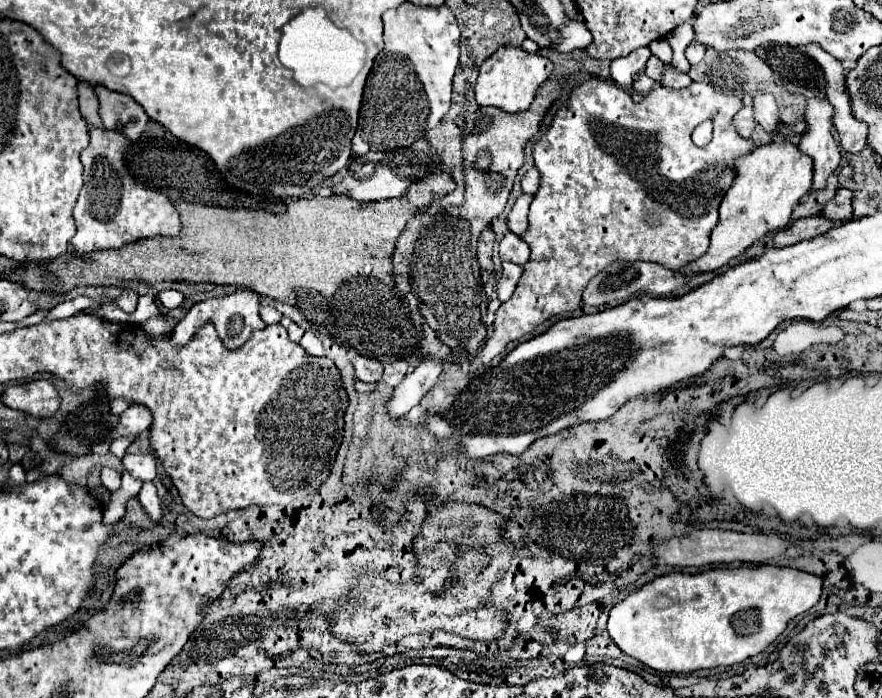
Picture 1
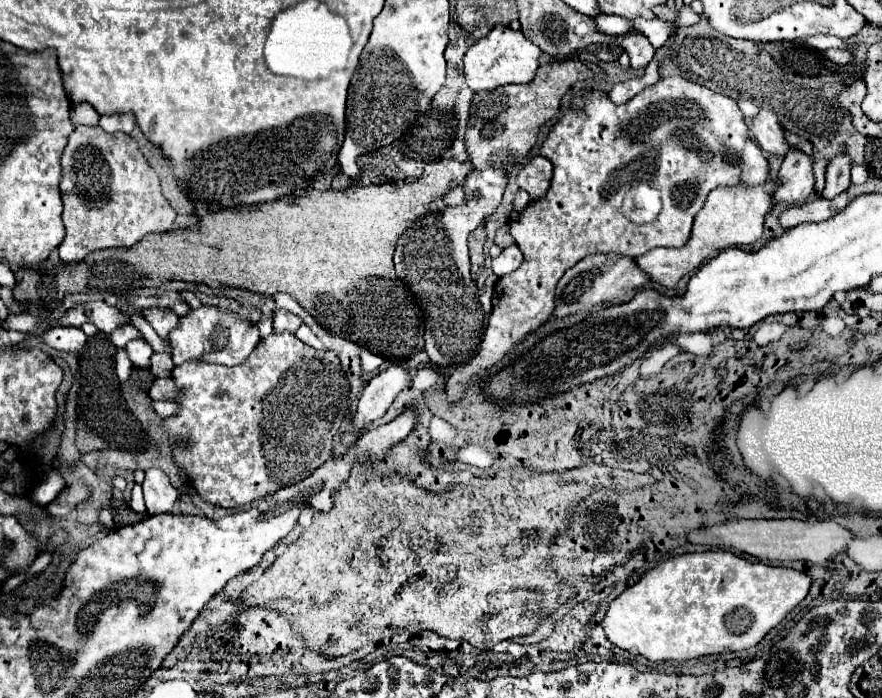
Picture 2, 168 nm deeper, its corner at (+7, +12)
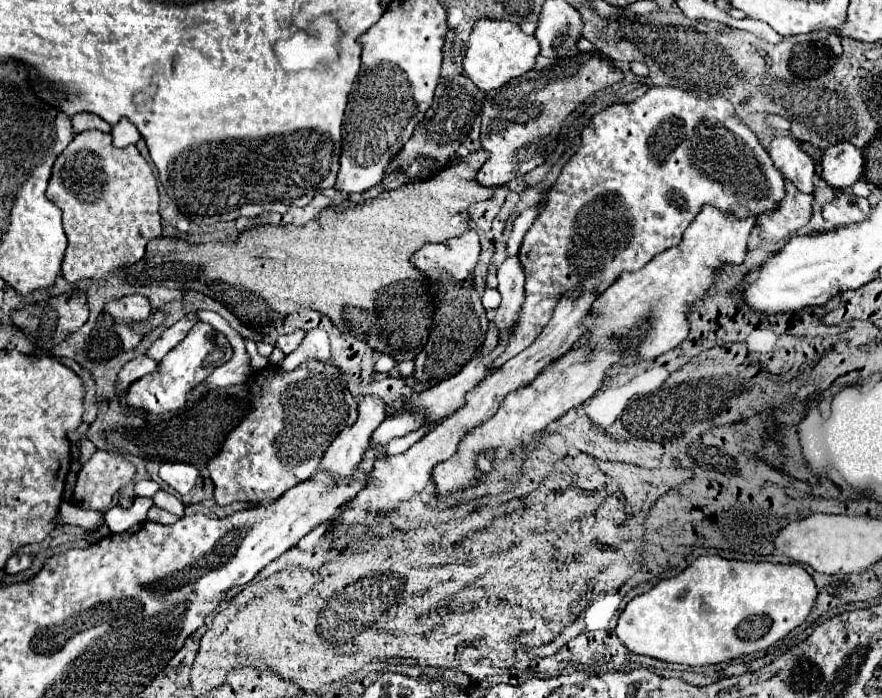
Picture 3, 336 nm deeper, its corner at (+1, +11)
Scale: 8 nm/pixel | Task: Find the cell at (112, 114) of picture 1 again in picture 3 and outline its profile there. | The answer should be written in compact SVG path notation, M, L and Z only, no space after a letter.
M121 118L117 124L113 124L111 136L113 136L113 146L117 146L117 148L125 148L129 144L137 144L137 140L141 138L139 130L127 118Z

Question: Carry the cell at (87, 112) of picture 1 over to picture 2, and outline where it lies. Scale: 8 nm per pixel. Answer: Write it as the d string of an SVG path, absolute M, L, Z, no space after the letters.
M77 103L75 107L71 107L71 123L73 125L97 125L101 119L101 115L89 105L89 103Z

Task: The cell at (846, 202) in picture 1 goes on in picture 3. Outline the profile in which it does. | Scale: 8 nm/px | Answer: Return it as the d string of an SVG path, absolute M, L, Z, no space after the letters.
M839 142L823 154L821 178L837 190L851 188L863 176L863 152L849 142Z

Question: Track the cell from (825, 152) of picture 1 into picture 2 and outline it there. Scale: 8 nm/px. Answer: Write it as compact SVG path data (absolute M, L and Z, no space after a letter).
M791 149L779 169L779 187L773 193L775 203L801 205L813 193L813 157Z

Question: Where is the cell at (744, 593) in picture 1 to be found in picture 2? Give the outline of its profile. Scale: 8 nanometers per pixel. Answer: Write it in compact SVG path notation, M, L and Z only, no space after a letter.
M729 551L685 553L659 563L635 585L625 589L609 603L601 625L613 645L629 653L639 653L649 661L687 661L695 657L743 651L755 647L773 627L777 627L785 615L805 599L809 585L811 577L805 571L763 565Z

